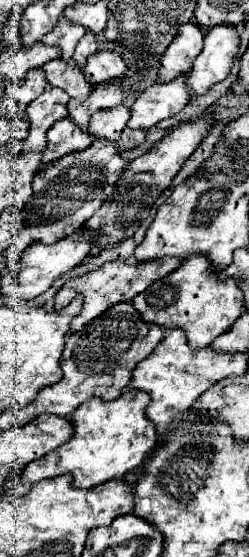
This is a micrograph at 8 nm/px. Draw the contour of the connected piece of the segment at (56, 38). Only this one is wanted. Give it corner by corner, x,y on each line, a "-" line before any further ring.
60,16
58,24
54,26
52,32
48,32
42,42
46,46
58,46
62,50
60,58
62,60
70,60
72,54
74,54
74,48
76,48
76,42
84,36
84,28
82,26
76,26
72,22
68,22
64,16

